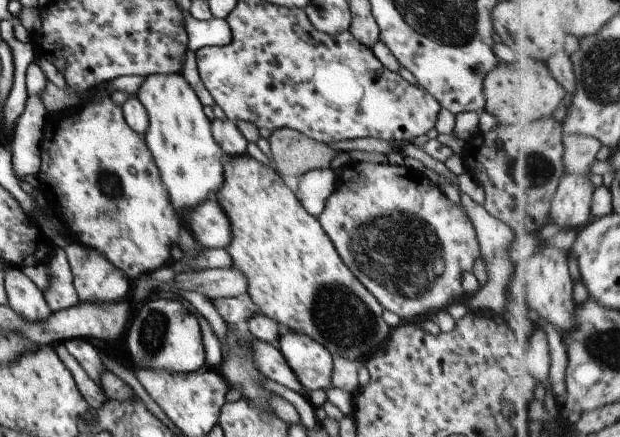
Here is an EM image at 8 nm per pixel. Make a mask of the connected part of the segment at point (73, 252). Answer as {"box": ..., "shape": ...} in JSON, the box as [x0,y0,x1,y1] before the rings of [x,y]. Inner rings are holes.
{"box":[63,242,131,302],"shape":[[[71,242],[63,249],[72,269],[73,285],[80,302],[116,302],[127,298],[127,291],[131,291],[131,281],[96,249],[78,242]]]}

